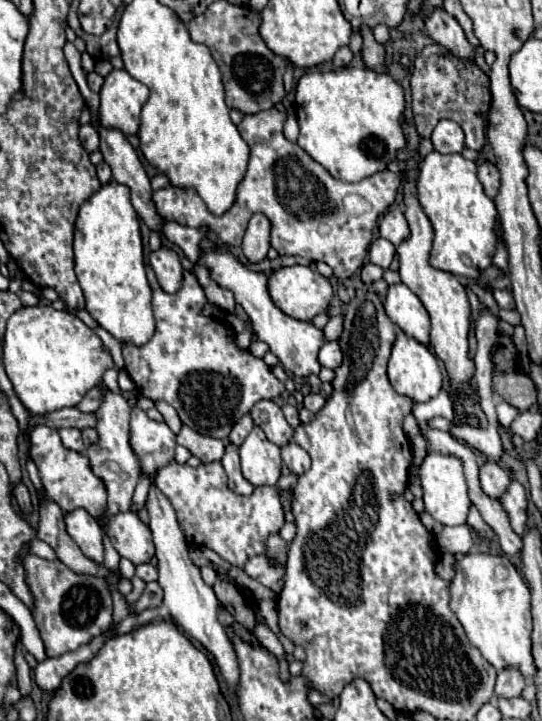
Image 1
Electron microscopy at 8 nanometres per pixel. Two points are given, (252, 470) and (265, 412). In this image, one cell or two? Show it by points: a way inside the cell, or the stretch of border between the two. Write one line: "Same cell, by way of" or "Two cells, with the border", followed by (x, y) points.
Two cells, with the border (255, 425), (258, 425), (264, 431), (266, 437), (274, 445), (278, 445), (281, 448)

